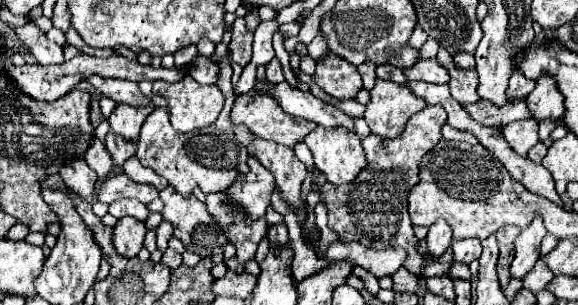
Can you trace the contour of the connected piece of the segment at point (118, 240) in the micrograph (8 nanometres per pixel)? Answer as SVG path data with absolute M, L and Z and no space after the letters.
M120 219L112 229L112 245L122 257L136 257L142 249L142 241L146 235L146 227L136 219Z

